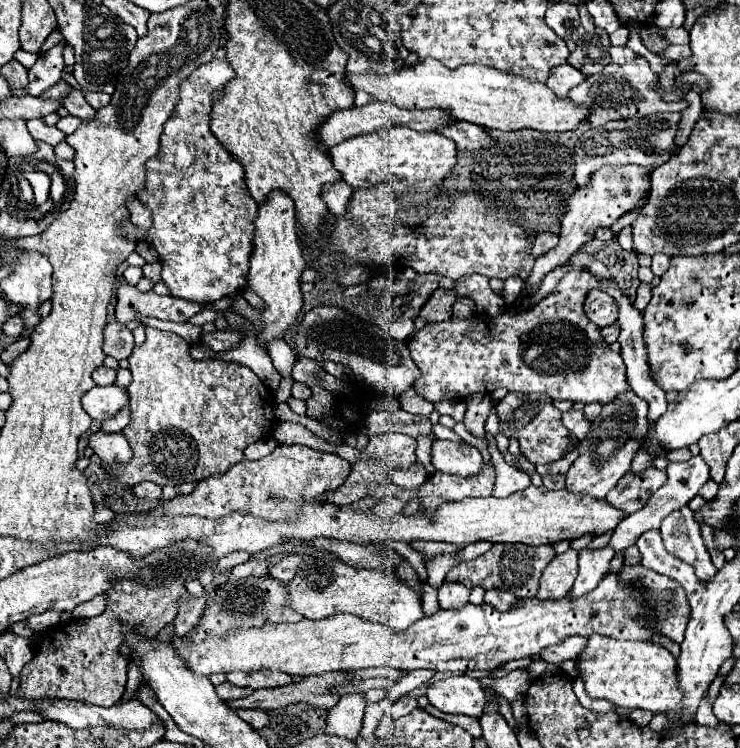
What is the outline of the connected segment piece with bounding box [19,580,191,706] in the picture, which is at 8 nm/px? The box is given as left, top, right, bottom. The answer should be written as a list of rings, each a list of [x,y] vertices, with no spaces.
[[[119,580],[109,588],[109,592],[105,592],[105,596],[107,608],[101,616],[83,620],[73,618],[39,632],[39,638],[33,644],[33,658],[21,672],[21,698],[67,698],[97,706],[115,706],[121,700],[127,682],[129,658],[119,650],[125,634],[135,632],[143,638],[153,638],[165,624],[173,622],[179,612],[181,598],[191,594],[185,588],[185,580],[171,580],[161,586],[145,586],[137,580]]]

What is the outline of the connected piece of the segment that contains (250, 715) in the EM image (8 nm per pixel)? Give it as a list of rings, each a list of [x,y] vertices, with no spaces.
[[[237,708],[237,714],[247,722],[247,724],[251,724],[255,730],[259,730],[259,728],[263,728],[263,726],[267,726],[269,724],[269,714],[265,712],[265,710],[245,710],[245,708]]]

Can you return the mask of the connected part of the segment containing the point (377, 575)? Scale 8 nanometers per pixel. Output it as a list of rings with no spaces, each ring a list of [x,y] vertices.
[[[317,556],[315,564],[301,566],[297,576],[289,582],[287,592],[291,608],[311,620],[323,620],[333,614],[347,612],[363,620],[405,630],[423,616],[419,594],[395,574],[381,570],[357,570],[341,560],[327,562],[321,556]]]

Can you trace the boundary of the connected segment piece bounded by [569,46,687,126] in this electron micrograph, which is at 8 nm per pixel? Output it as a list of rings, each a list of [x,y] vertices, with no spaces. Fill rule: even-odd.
[[[611,46],[609,56],[613,62],[611,66],[595,76],[587,76],[581,86],[569,90],[569,98],[575,104],[585,104],[585,108],[589,108],[589,126],[603,126],[611,120],[627,120],[629,116],[647,118],[661,112],[681,112],[687,108],[685,100],[665,102],[657,92],[653,92],[651,82],[657,80],[657,74],[649,68],[649,62],[643,56],[633,54],[627,46]]]

